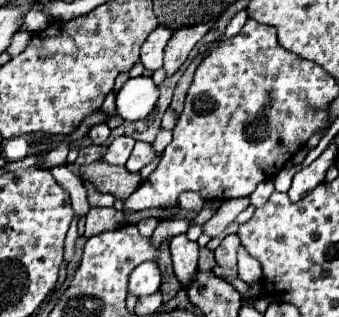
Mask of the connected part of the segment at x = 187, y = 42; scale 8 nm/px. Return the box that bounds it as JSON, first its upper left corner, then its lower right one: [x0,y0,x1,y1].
[163,23,211,77]

